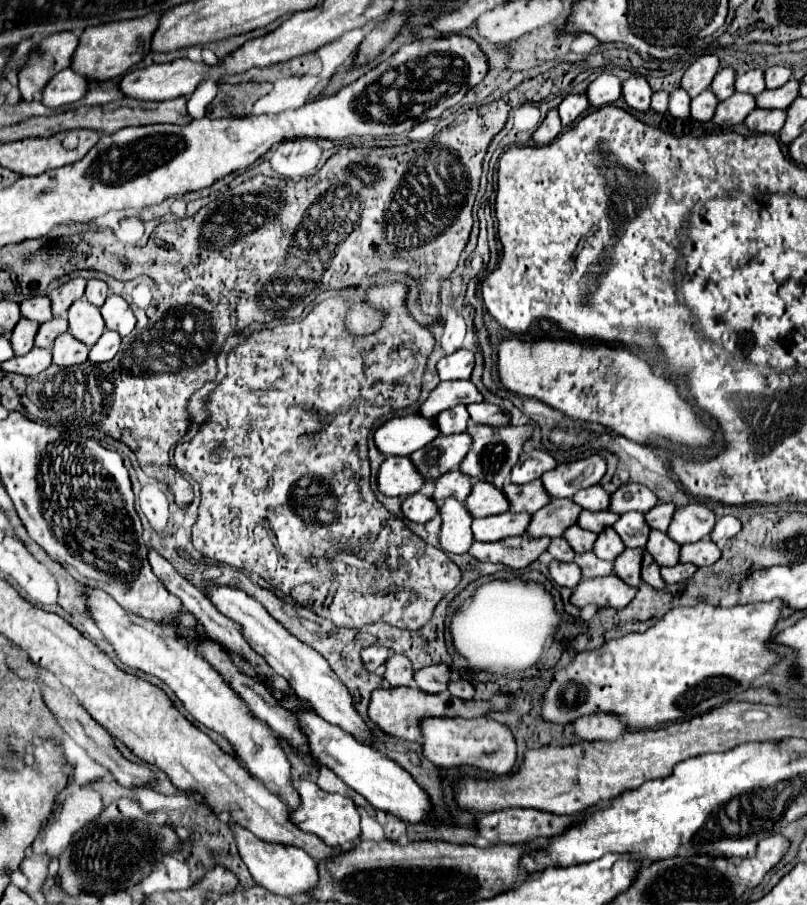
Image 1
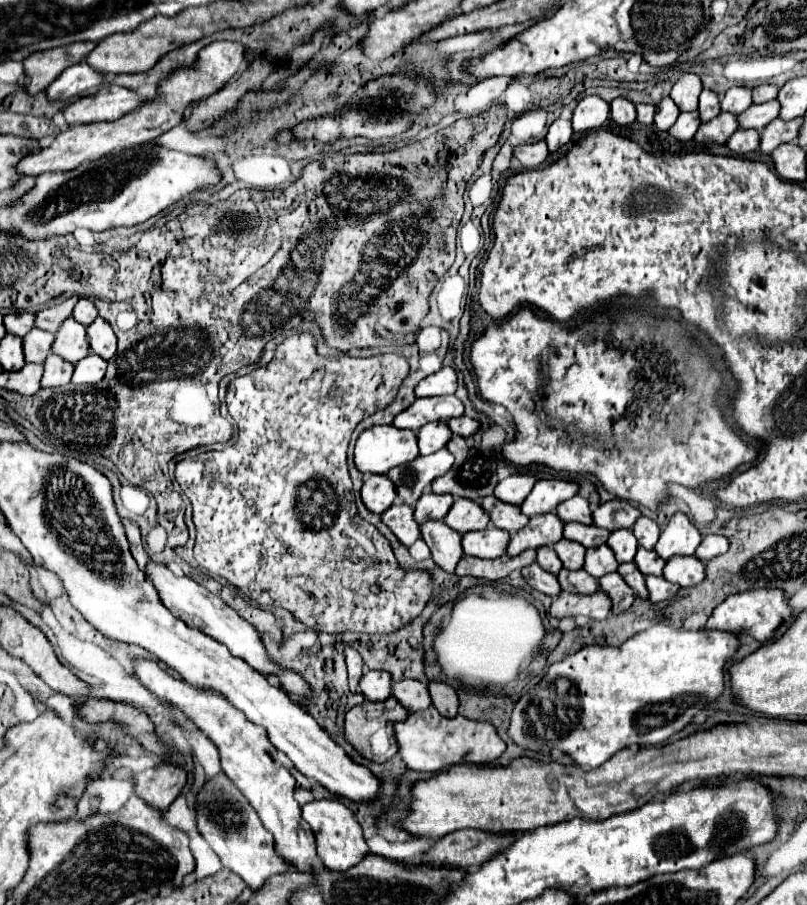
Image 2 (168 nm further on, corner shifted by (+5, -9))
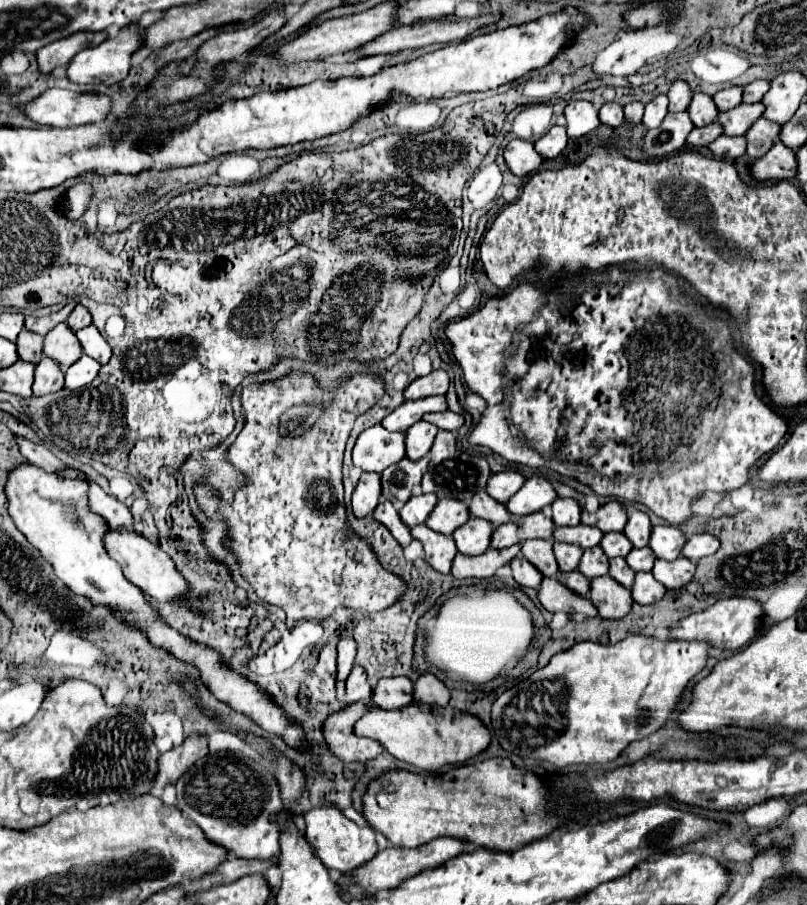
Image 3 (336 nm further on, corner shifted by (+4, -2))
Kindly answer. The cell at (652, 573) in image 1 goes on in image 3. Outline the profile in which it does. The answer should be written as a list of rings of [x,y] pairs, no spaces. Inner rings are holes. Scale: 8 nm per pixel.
[[[624,558],[610,559],[609,575],[612,576],[616,582],[620,582],[622,586],[626,586],[626,588],[632,588],[632,586],[634,586],[636,572],[626,564]]]

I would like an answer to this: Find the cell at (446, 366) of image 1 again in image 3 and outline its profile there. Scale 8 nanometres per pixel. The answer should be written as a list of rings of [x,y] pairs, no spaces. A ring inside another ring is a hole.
[[[432,370],[426,376],[416,378],[408,388],[406,388],[406,400],[418,400],[426,396],[436,396],[436,394],[446,394],[450,386],[450,378],[444,370]]]

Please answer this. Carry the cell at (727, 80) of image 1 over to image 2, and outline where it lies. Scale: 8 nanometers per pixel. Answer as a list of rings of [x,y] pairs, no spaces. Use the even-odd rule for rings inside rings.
[[[703,89],[701,95],[699,95],[699,117],[701,117],[701,123],[707,123],[711,121],[713,117],[719,115],[721,111],[721,105],[719,105],[719,97],[713,93],[713,91],[707,91]]]

